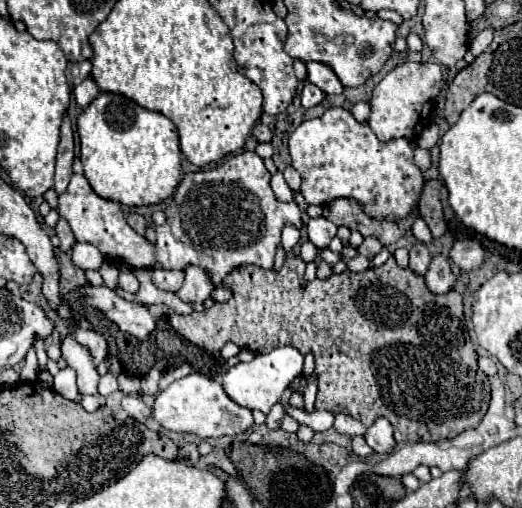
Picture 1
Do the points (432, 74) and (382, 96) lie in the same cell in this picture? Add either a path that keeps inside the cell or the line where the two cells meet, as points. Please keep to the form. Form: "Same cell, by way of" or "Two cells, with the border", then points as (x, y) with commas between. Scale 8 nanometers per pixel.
Same cell, by way of (407, 94)

